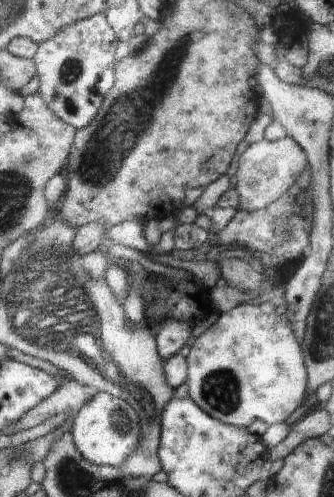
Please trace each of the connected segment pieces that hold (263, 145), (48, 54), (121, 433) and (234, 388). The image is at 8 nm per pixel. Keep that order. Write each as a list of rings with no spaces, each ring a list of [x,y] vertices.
[[[292,138],[267,141],[265,139],[251,144],[240,156],[237,166],[238,193],[237,210],[254,212],[276,201],[283,193],[295,184],[296,179],[309,167],[304,150]]]
[[[95,14],[64,28],[57,36],[44,40],[32,60],[39,78],[37,93],[60,120],[75,129],[87,127],[95,119],[104,96],[114,84],[116,38],[105,14]]]
[[[105,390],[98,391],[71,415],[69,429],[78,452],[88,462],[100,466],[122,467],[140,443],[139,413],[127,401]]]
[[[250,304],[237,305],[199,329],[190,345],[191,349],[186,358],[187,397],[192,398],[192,402],[196,402],[198,408],[203,408],[208,416],[224,420],[226,424],[238,428],[248,428],[254,420],[262,420],[269,425],[280,424],[303,404],[307,394],[307,365],[303,345],[296,340],[288,316],[278,313],[266,314],[259,306]]]

